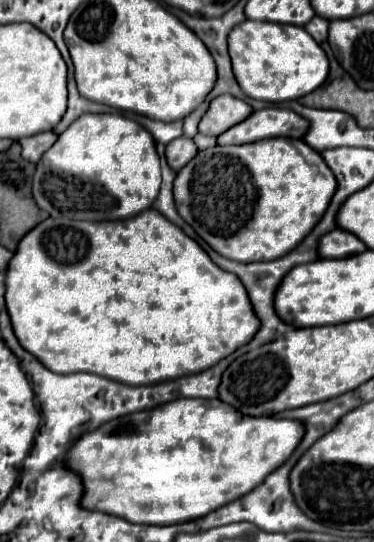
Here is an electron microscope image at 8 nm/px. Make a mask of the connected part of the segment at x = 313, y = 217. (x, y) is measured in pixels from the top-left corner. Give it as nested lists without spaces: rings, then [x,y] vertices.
[[[276,137],[252,145],[216,145],[196,153],[174,179],[174,201],[180,217],[222,257],[232,261],[272,261],[290,253],[320,221],[332,195],[336,179],[320,153],[304,141]]]

